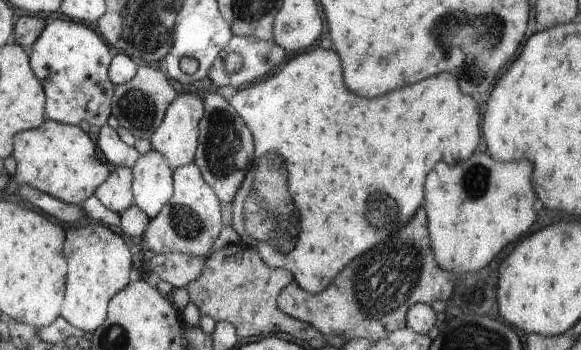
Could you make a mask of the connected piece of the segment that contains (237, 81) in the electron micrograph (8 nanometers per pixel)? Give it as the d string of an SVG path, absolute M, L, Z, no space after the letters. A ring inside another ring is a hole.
M233 35L228 41L227 47L223 49L220 57L217 57L209 73L209 79L218 87L224 85L233 85L240 89L247 86L247 83L253 83L251 79L257 75L263 75L269 71L273 65L281 63L285 57L285 50L278 46L272 39L269 41L251 38L250 36ZM229 53L239 53L242 57L242 63L239 71L225 70L223 61Z

